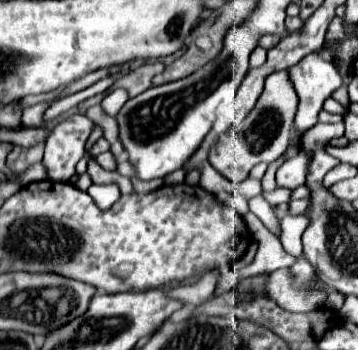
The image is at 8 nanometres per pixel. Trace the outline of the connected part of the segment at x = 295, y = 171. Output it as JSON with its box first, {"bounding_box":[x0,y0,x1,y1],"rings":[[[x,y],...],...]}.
{"bounding_box":[276,154,308,190],"rings":[[[298,154],[286,164],[282,164],[276,172],[276,186],[288,188],[288,190],[302,186],[306,182],[306,164],[308,164],[306,154]]]}

